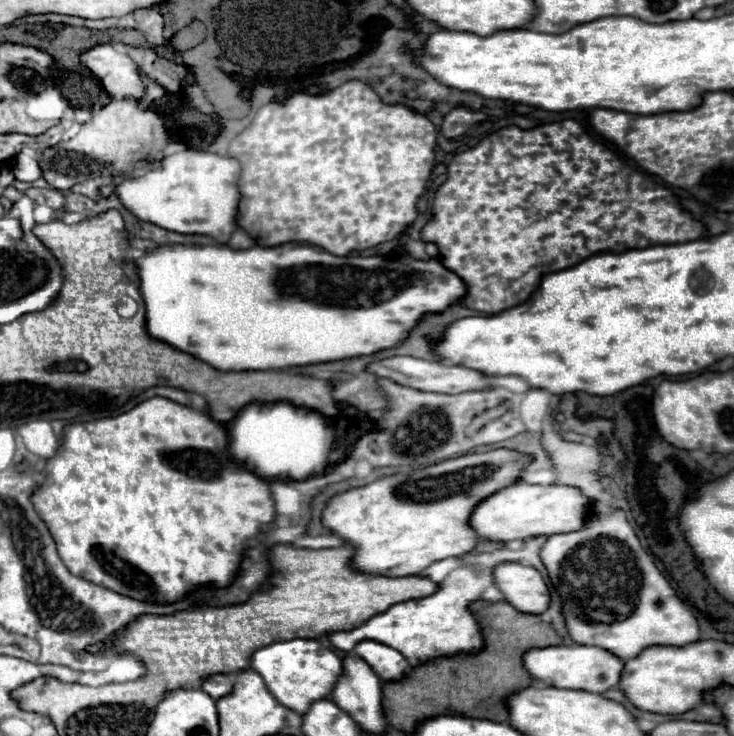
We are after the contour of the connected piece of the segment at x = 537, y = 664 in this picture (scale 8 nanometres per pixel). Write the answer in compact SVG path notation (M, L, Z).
M582 644L528 650L524 656L524 664L536 682L544 682L556 688L574 688L574 690L586 690L586 692L598 692L598 694L610 688L616 688L624 672L624 662L618 660L618 656L614 656L612 652L606 652L604 648L582 646Z

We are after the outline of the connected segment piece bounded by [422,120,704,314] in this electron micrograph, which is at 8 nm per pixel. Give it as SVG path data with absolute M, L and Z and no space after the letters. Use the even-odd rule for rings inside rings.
M562 120L562 122L542 124L542 126L536 126L536 128L530 128L530 130L522 130L518 126L506 126L498 132L494 132L494 134L486 136L484 140L480 140L474 148L456 154L454 160L448 164L446 184L442 184L436 190L436 198L434 198L434 206L432 206L432 218L422 230L422 238L426 242L436 242L438 244L442 264L446 268L450 268L452 272L456 272L466 282L468 294L460 304L464 304L466 308L478 310L478 312L486 312L486 314L500 314L504 310L510 310L514 306L524 304L540 288L542 276L550 274L550 272L558 272L558 270L568 270L568 268L580 264L582 260L586 260L594 254L626 252L626 250L650 248L650 246L658 246L658 244L664 244L664 246L666 244L684 244L684 242L702 238L702 234L704 234L702 224L692 220L690 214L682 210L678 198L670 190L666 190L662 186L656 186L654 180L650 182L650 176L642 174L640 170L634 172L612 150L608 150L604 144L590 138L590 134L584 130L584 126L576 120Z

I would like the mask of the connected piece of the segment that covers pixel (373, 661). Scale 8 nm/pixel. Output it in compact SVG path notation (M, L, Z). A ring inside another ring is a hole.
M364 640L354 648L354 654L366 660L382 682L396 682L406 676L408 660L398 650L386 644Z

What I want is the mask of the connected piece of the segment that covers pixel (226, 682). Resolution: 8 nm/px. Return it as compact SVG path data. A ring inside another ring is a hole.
M214 674L204 680L202 690L218 700L218 698L228 696L234 690L234 682L228 678L228 674Z

